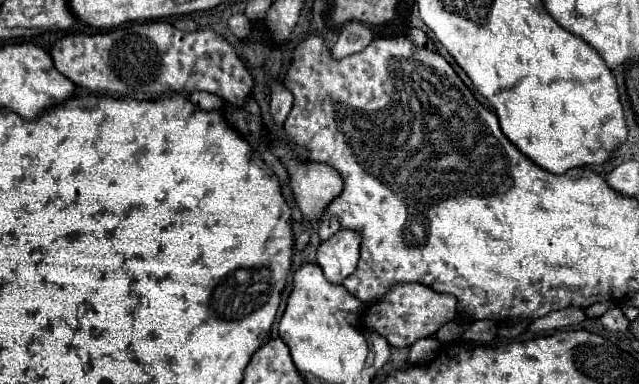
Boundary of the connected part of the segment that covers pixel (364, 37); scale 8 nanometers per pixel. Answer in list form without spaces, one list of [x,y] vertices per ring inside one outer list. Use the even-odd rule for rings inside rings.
[[[349,21],[343,25],[337,43],[331,47],[331,53],[333,53],[333,57],[343,59],[351,53],[361,51],[371,39],[373,39],[373,33],[367,25],[363,25],[359,21]]]

